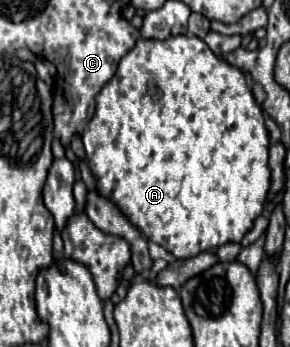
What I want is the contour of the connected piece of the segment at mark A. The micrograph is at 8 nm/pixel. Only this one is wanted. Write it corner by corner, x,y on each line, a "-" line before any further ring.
176,35
176,37
168,37
164,41
138,39
134,49
130,49
130,53
126,53
120,61
122,63
118,63
116,75
98,93
94,117
90,119
88,127
84,129
84,135
82,135
86,153
88,153
90,171
94,167
98,193
108,197
132,221
134,227
138,227
150,241
154,241
160,247
164,247
166,251
170,251
176,259
190,259
198,253
214,251
226,243
240,243
242,237
254,227
256,217
262,215
266,199
268,199
268,191
270,191
270,167
268,167
270,135
268,135
268,129
264,123
262,107
256,103
252,89
248,87
244,75
236,67
228,65
226,61
220,61
210,51
210,47
194,35
192,37

